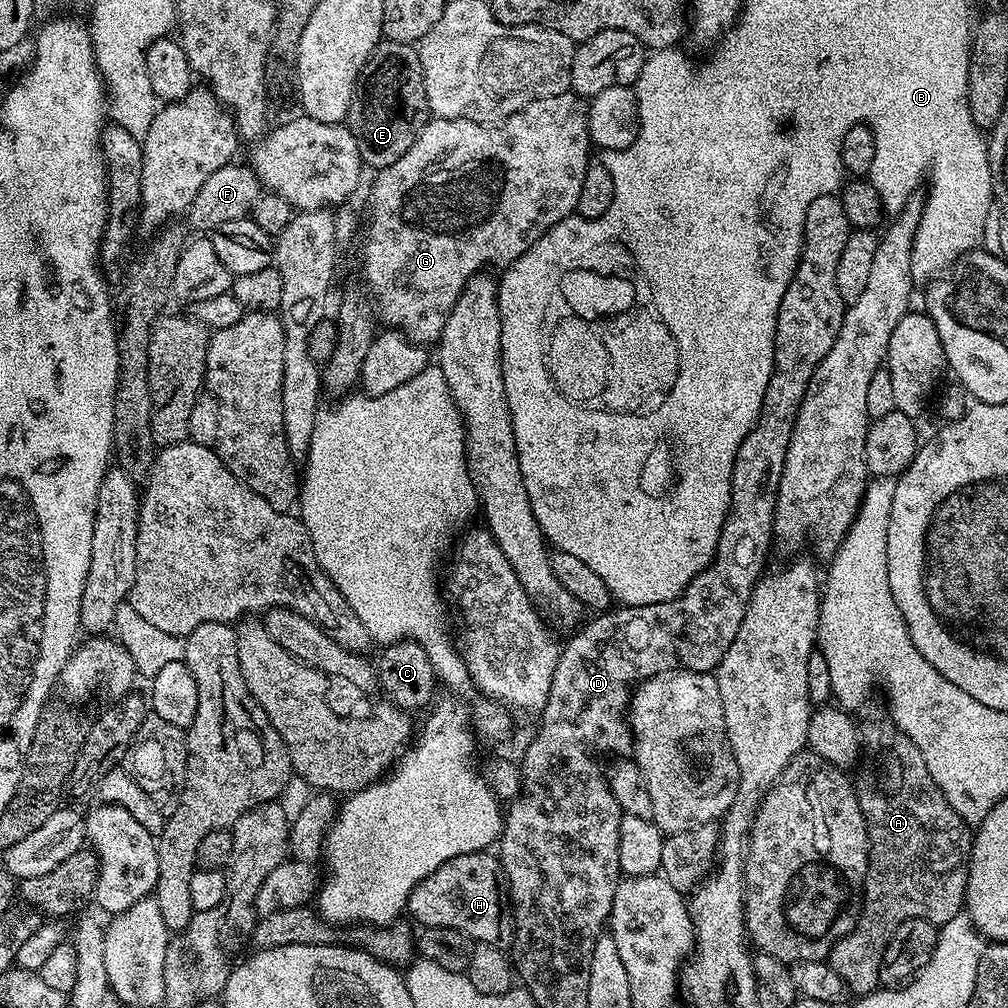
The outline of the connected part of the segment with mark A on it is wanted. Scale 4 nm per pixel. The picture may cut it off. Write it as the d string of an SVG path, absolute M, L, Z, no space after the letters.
M872 724L862 732L862 752L868 756L868 772L872 777L858 784L860 809L868 827L868 873L864 883L864 907L860 909L860 921L849 936L834 946L827 963L846 982L849 993L857 997L868 995L881 987L880 963L888 945L888 939L902 926L902 922L922 918L937 926L961 915L964 895L968 885L962 869L972 854L973 829L946 802L942 790L934 782L926 766L926 758L908 735L895 724Z

